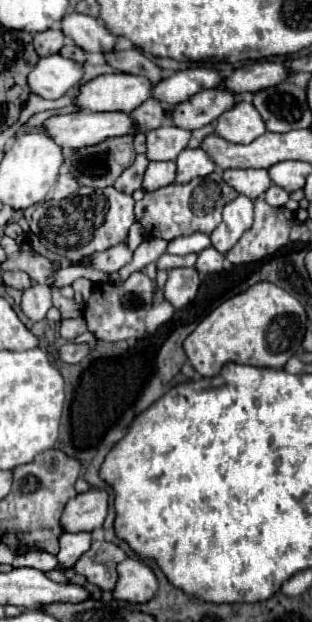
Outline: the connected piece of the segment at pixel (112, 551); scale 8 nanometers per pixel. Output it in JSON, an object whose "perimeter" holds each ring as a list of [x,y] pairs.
{"perimeter":[[[93,541],[91,549],[75,563],[75,571],[89,583],[109,591],[117,583],[117,565],[125,559],[125,551],[107,541]]]}

